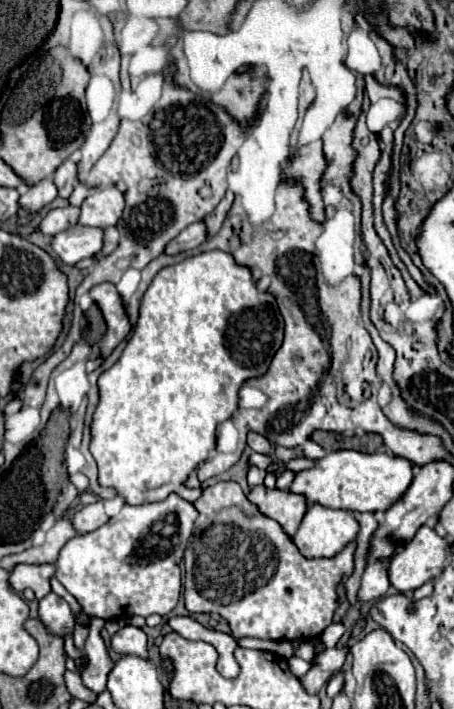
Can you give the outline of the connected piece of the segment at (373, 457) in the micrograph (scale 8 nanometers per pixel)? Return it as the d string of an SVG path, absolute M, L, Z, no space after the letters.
M358 450L330 452L318 460L310 470L296 474L290 490L304 494L308 504L322 504L328 508L358 510L358 512L386 512L396 504L412 484L412 464L406 458L378 450L374 454L362 454Z

